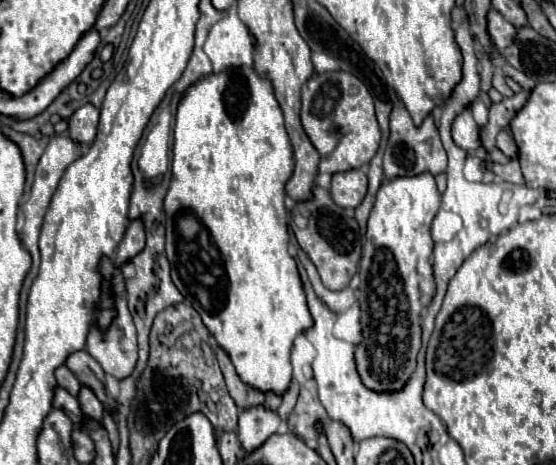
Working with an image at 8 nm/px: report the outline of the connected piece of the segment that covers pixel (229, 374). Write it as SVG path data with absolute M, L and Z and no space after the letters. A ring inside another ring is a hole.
M214 344L214 352L216 352L216 358L220 362L220 368L222 368L226 386L228 386L228 392L232 394L234 402L238 404L238 408L244 410L244 406L262 404L264 402L264 392L260 392L258 388L252 388L252 386L248 386L248 384L244 384L240 380L240 376L234 370L234 364L232 364L230 356L218 344Z

